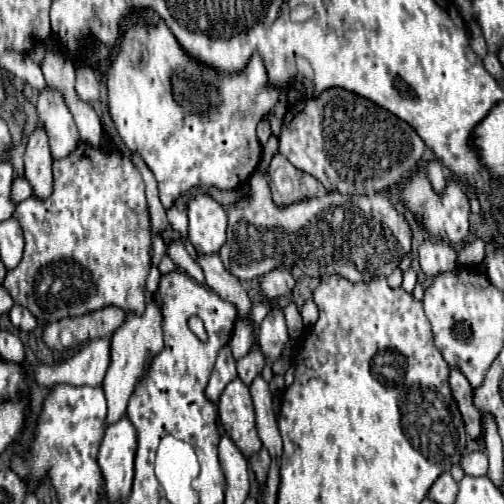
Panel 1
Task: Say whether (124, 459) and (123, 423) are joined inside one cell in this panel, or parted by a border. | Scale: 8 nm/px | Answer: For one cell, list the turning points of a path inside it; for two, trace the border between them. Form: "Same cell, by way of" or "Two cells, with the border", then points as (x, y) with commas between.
Same cell, by way of (124, 442)

